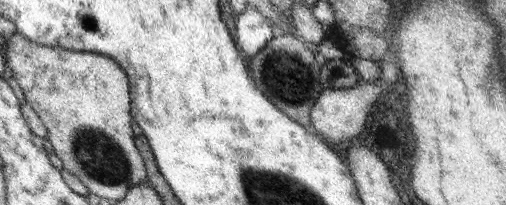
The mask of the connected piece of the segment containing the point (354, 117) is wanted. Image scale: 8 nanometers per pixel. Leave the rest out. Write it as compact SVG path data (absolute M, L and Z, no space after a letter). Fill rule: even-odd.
M363 81L346 89L322 89L309 112L309 121L311 121L313 132L327 146L343 142L343 140L353 140L363 128L367 114L369 114L369 106L379 96L379 90L377 85Z

